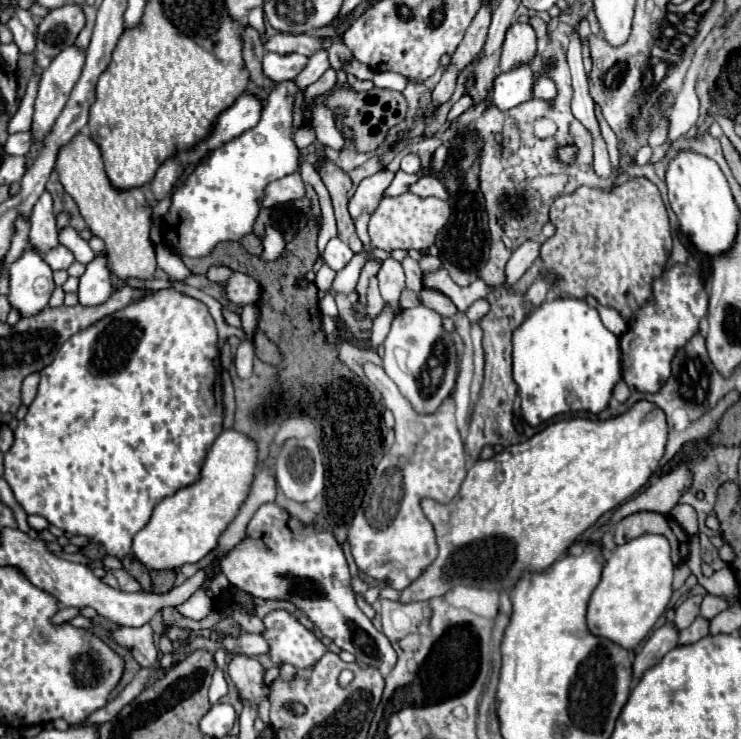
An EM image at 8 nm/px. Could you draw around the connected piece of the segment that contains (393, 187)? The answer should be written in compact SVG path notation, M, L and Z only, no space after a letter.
M398 170L396 176L394 176L394 180L392 180L392 184L386 188L384 196L400 196L400 194L404 194L406 188L408 188L410 184L414 184L418 178L420 178L418 174L406 174L406 172Z

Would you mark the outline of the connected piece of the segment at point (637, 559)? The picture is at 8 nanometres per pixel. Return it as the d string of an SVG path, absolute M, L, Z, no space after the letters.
M644 534L638 536L636 540L630 540L622 546L616 546L614 552L608 554L608 560L602 568L602 580L592 592L592 598L588 602L588 628L594 636L606 638L626 650L634 650L646 634L654 628L658 618L664 614L670 596L672 596L672 574L674 574L674 564L670 560L670 544L664 536L660 534Z

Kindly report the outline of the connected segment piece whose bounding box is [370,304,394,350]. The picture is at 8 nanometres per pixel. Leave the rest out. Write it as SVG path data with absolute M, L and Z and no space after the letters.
M386 304L384 312L376 318L376 322L372 326L372 338L370 338L370 348L372 350L376 350L384 342L388 330L390 330L390 324L392 324L392 316L394 316L394 306Z

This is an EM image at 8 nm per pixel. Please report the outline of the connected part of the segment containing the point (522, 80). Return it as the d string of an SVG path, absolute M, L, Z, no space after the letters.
M524 62L514 66L510 72L500 74L494 80L494 94L492 104L500 110L510 110L518 104L524 104L532 100L532 88L540 76L544 76L548 70L554 68L554 62L542 64L540 74L532 72L532 62Z

